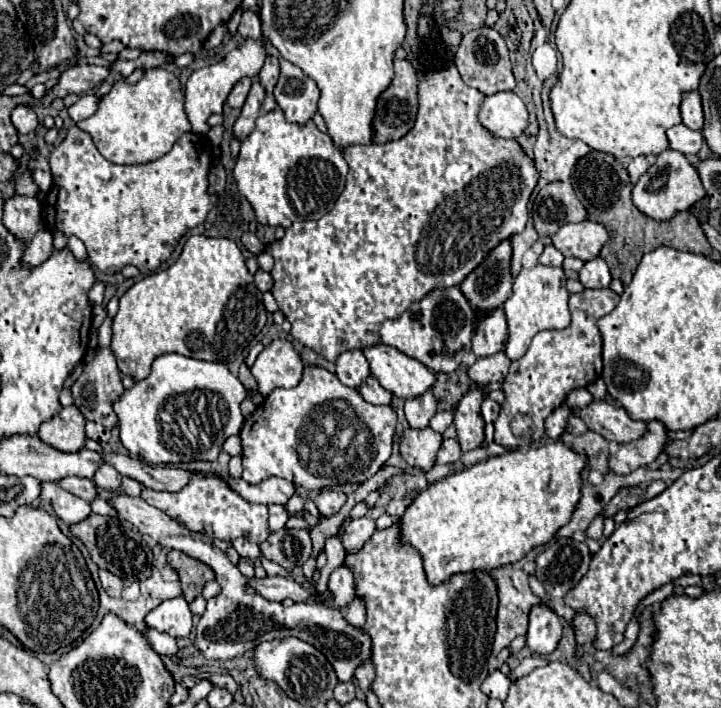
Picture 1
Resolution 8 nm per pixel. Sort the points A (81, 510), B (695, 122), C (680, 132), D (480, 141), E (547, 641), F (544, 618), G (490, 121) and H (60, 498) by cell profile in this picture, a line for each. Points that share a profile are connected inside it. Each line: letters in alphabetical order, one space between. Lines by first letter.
A H
B
C
D
E F
G

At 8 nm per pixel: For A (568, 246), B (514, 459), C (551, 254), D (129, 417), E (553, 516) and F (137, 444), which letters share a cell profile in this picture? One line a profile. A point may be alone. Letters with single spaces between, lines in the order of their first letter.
A
B E
C
D F

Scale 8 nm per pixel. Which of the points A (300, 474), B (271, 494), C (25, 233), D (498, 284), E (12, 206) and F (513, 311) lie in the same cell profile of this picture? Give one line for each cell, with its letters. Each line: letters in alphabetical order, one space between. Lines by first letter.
A
B
C E
D
F

